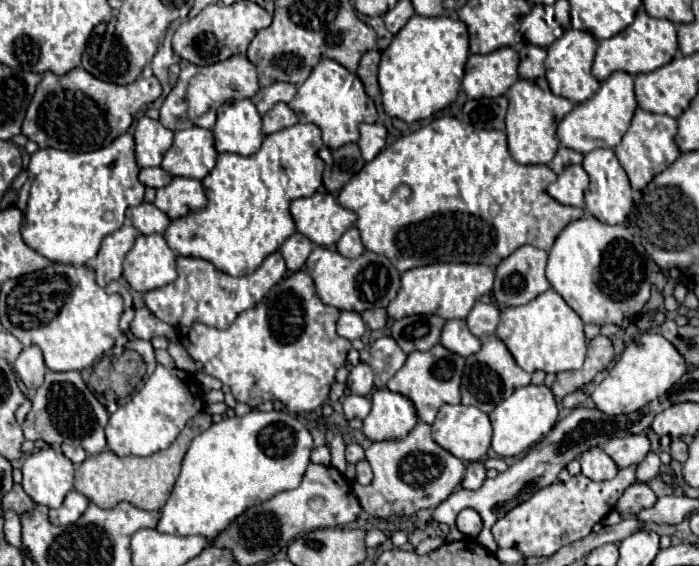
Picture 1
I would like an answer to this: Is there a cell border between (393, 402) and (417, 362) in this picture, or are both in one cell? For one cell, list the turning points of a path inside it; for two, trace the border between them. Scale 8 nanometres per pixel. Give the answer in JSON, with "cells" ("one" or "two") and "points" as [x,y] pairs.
{"cells":"two","points":[[387,388],[390,391],[404,395],[404,397],[407,397],[412,402],[419,422]]}

